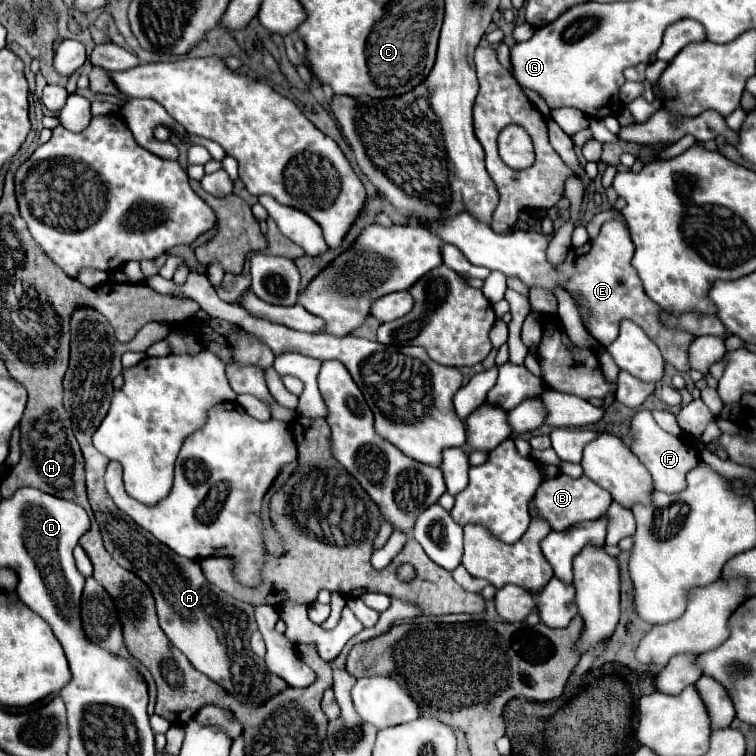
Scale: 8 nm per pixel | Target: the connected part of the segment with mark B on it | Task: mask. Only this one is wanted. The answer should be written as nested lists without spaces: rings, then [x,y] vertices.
[[[560,474],[556,478],[546,478],[540,488],[536,490],[534,496],[534,506],[536,506],[536,514],[540,518],[544,518],[552,530],[560,532],[570,528],[572,524],[578,522],[586,522],[586,520],[596,520],[598,516],[604,516],[608,512],[608,506],[612,504],[612,496],[610,492],[606,492],[604,488],[596,486],[590,478],[582,476],[578,480]]]

